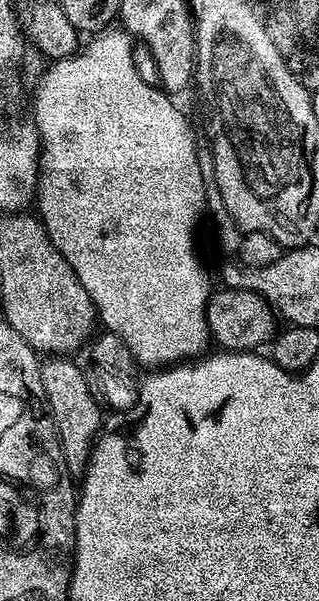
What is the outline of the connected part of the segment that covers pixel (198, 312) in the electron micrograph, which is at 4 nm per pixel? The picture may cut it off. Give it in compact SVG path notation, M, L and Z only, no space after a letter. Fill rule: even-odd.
M112 26L105 28L101 32L96 32L90 37L91 40L82 45L78 51L72 53L71 56L65 57L62 60L57 60L47 65L47 73L39 80L39 85L35 88L35 121L33 121L33 127L39 134L39 183L35 185L35 198L33 201L34 207L39 207L37 211L38 219L43 221L43 228L49 234L49 238L53 242L53 246L57 246L57 250L61 250L61 254L65 258L65 262L69 262L69 266L73 266L73 274L77 274L77 282L81 282L81 286L85 286L85 294L89 294L89 298L93 302L97 313L97 320L100 325L106 331L113 332L119 336L121 342L129 348L130 354L135 359L137 365L147 370L158 370L166 368L172 364L181 364L184 362L190 362L206 353L208 351L207 344L212 343L211 331L207 325L207 303L211 297L213 291L213 285L211 285L211 276L207 273L207 268L203 265L203 260L199 257L199 248L195 245L195 231L199 228L199 219L205 216L206 209L206 196L205 196L205 182L202 180L200 165L197 162L197 141L195 141L195 132L191 129L191 124L187 121L187 116L174 104L172 97L168 93L164 92L162 87L150 84L145 77L139 73L139 68L135 65L135 56L131 53L131 44L133 40L128 33L124 32L122 27Z

